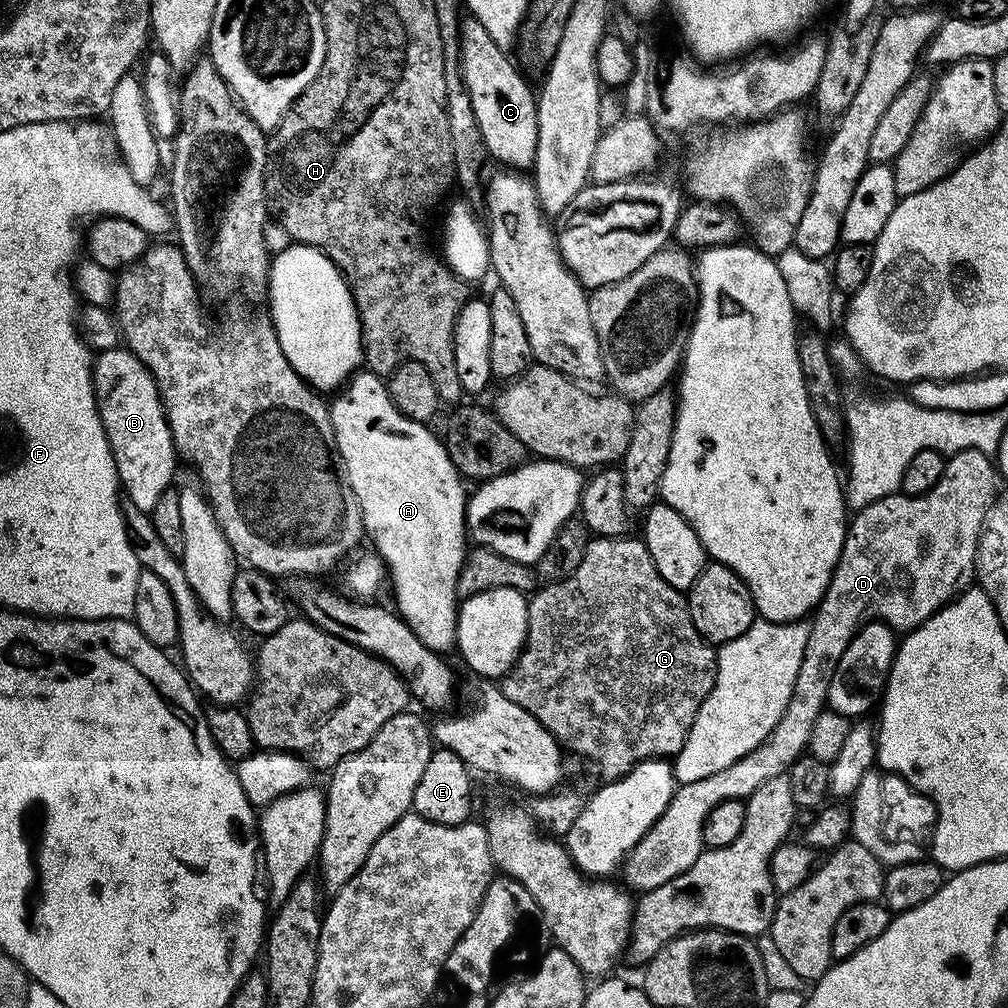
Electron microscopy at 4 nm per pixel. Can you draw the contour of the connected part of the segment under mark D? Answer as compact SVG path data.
M967 448L947 457L944 473L934 490L921 496L893 494L878 502L870 502L851 517L848 533L844 535L840 561L832 571L826 594L816 605L811 617L805 657L798 669L798 678L794 678L790 702L782 718L778 718L778 726L753 752L734 762L734 766L718 770L718 774L704 778L702 782L690 782L677 787L667 810L660 815L658 822L654 822L654 826L650 826L650 830L638 842L638 846L634 846L622 865L624 880L629 884L629 889L634 888L637 892L657 889L670 882L670 878L694 866L700 853L705 851L702 826L706 814L710 814L710 810L714 810L718 802L744 800L754 794L754 790L758 790L762 782L785 775L795 760L807 753L810 730L814 730L814 722L818 722L820 715L826 711L834 670L838 670L842 654L852 645L852 640L860 633L860 629L879 622L888 624L897 633L907 634L919 624L924 624L939 608L943 608L957 593L973 583L980 532L984 528L984 519L988 517L990 506L998 495L996 480L998 481L998 469L993 457L977 448Z

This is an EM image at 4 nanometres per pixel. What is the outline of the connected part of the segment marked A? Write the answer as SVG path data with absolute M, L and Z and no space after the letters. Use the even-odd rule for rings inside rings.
M360 370L355 373L339 389L336 401L331 401L330 411L332 414L332 425L334 426L334 434L336 435L336 445L340 451L340 457L344 463L346 470L346 478L350 478L350 490L354 490L354 494L358 498L358 506L362 510L362 522L364 523L365 537L370 541L371 547L377 556L384 562L387 579L392 584L392 592L396 595L395 611L401 620L406 621L410 626L413 634L423 642L432 652L448 654L456 648L456 614L458 611L458 597L456 595L456 587L458 586L458 574L464 565L464 558L470 548L470 537L468 534L468 526L466 523L466 513L468 510L468 496L464 492L465 481L457 472L456 467L452 464L452 459L448 456L448 450L444 447L444 443L439 435L436 436L431 432L427 423L420 423L411 420L406 414L402 414L398 410L398 406L394 404L388 395L387 383L381 377L375 376L374 373L367 370Z

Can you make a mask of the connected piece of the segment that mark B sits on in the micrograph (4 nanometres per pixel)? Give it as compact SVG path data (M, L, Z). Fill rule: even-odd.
M124 346L111 348L95 357L92 385L123 491L138 510L150 514L158 498L162 498L166 489L173 487L172 479L176 476L178 461L158 386L147 366Z

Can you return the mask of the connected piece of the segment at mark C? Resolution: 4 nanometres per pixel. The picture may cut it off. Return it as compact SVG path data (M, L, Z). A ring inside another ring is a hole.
M471 14L460 20L460 73L464 79L466 90L470 94L470 104L474 106L474 116L480 123L480 133L484 139L487 155L501 160L501 165L512 170L524 170L533 163L535 158L536 139L539 123L536 120L537 93L532 92L530 85L524 81L525 73L508 57L509 53L486 34L486 26L475 20Z

